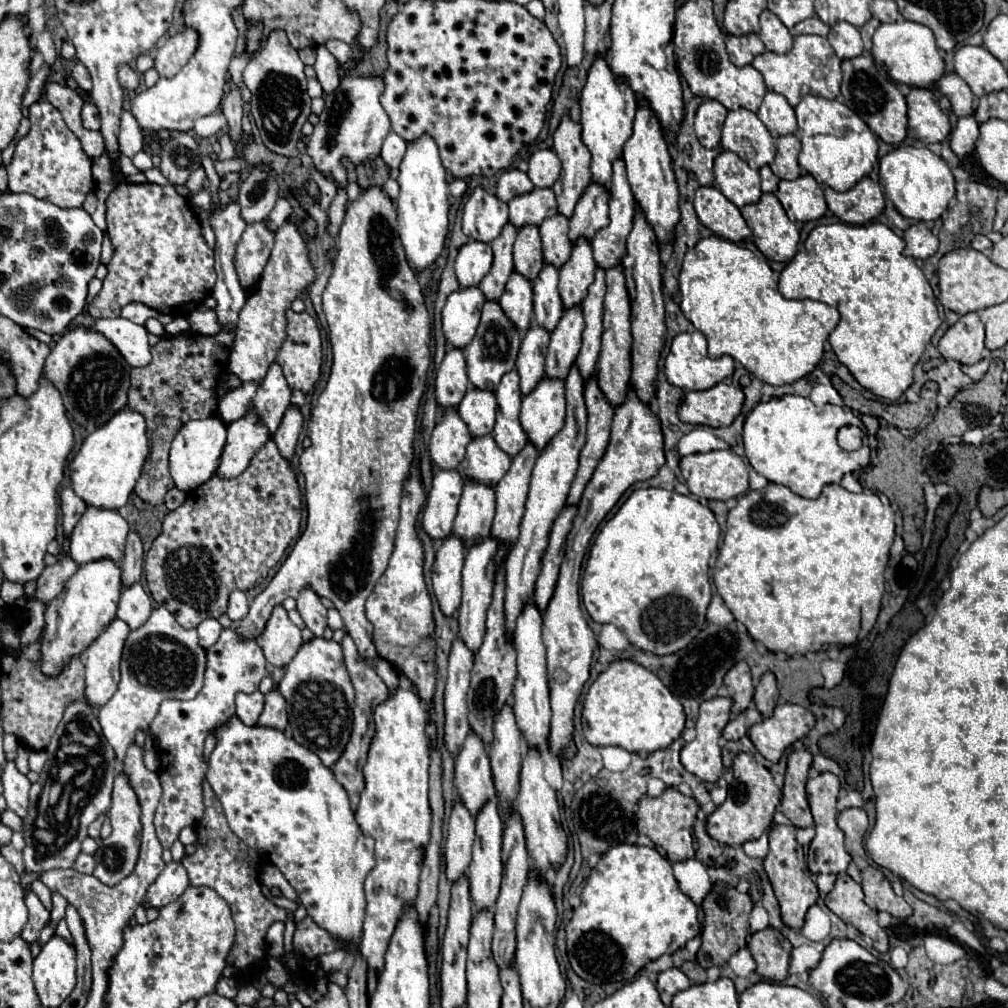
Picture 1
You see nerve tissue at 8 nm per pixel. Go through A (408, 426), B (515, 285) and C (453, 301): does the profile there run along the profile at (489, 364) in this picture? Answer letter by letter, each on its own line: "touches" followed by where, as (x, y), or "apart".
A: apart
B: touches (509, 317)
C: touches (478, 324)

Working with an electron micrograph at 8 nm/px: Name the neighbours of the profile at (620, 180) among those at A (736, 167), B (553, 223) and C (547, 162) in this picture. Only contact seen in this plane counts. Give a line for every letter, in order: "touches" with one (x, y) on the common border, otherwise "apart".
A: apart
B: apart
C: apart

